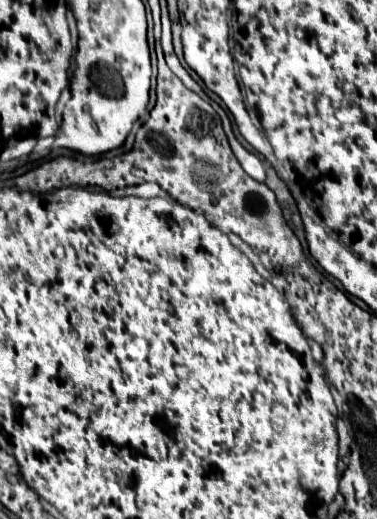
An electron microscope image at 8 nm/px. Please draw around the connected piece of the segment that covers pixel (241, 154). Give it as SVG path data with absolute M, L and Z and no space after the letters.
M220 107L220 111L218 111L218 115L222 117L226 137L228 137L228 141L230 141L230 147L232 147L234 155L238 157L238 161L240 161L242 169L244 169L252 179L256 179L256 181L266 181L266 169L264 169L262 159L257 154L246 151L246 149L238 143L238 139L236 139L236 137L234 137L234 133L232 133L232 125L230 125L228 113L226 113L222 107Z

